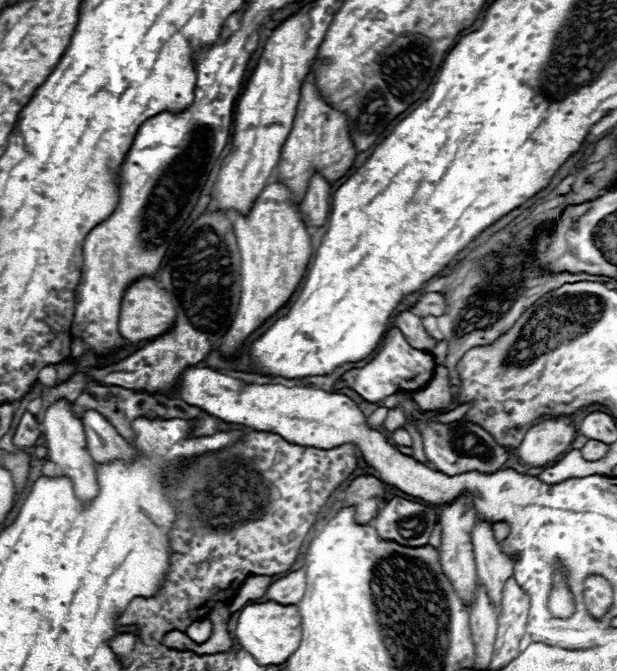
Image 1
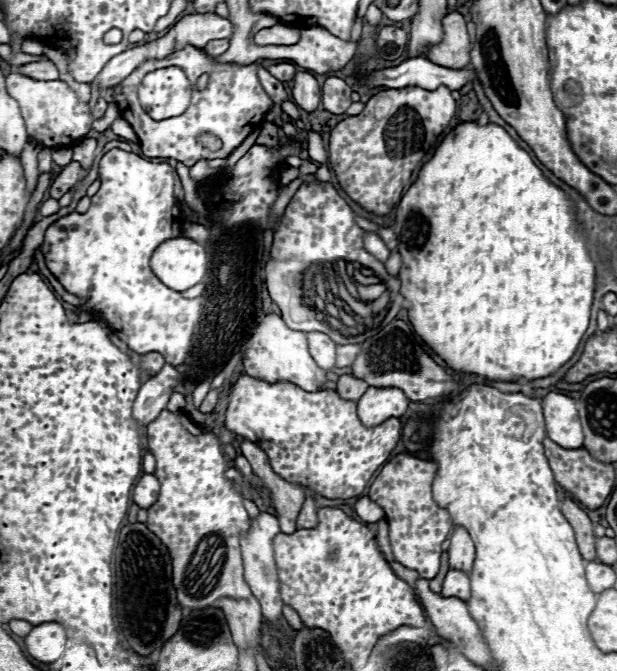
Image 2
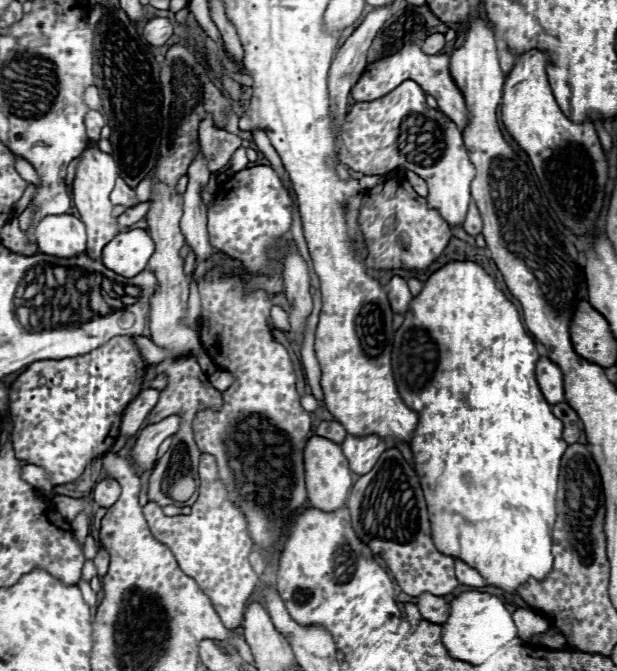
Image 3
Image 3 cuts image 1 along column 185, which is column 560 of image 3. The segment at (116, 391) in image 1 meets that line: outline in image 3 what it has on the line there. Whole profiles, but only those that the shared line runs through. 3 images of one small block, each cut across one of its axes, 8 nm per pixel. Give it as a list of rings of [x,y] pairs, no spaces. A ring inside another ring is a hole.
[[[558,402],[558,404],[554,404],[554,406],[552,406],[552,412],[564,422],[564,434],[562,434],[562,438],[564,438],[568,444],[578,442],[580,432],[582,432],[578,414],[576,414],[566,402]]]

